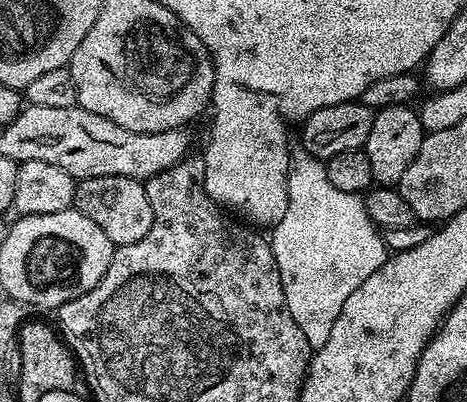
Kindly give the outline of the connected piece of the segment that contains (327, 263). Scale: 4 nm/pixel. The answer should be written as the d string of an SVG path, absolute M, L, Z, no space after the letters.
M301 147L291 148L288 211L284 211L284 219L273 226L272 233L274 258L280 271L280 283L284 287L288 311L292 311L296 327L304 331L304 339L308 339L311 350L317 351L324 347L324 343L328 343L328 335L332 335L332 323L336 323L336 315L340 315L340 307L344 307L348 295L352 295L352 291L356 291L356 287L360 287L360 283L364 283L372 271L386 262L388 250L383 234L369 218L365 200L357 193L337 189L328 180L325 164Z

